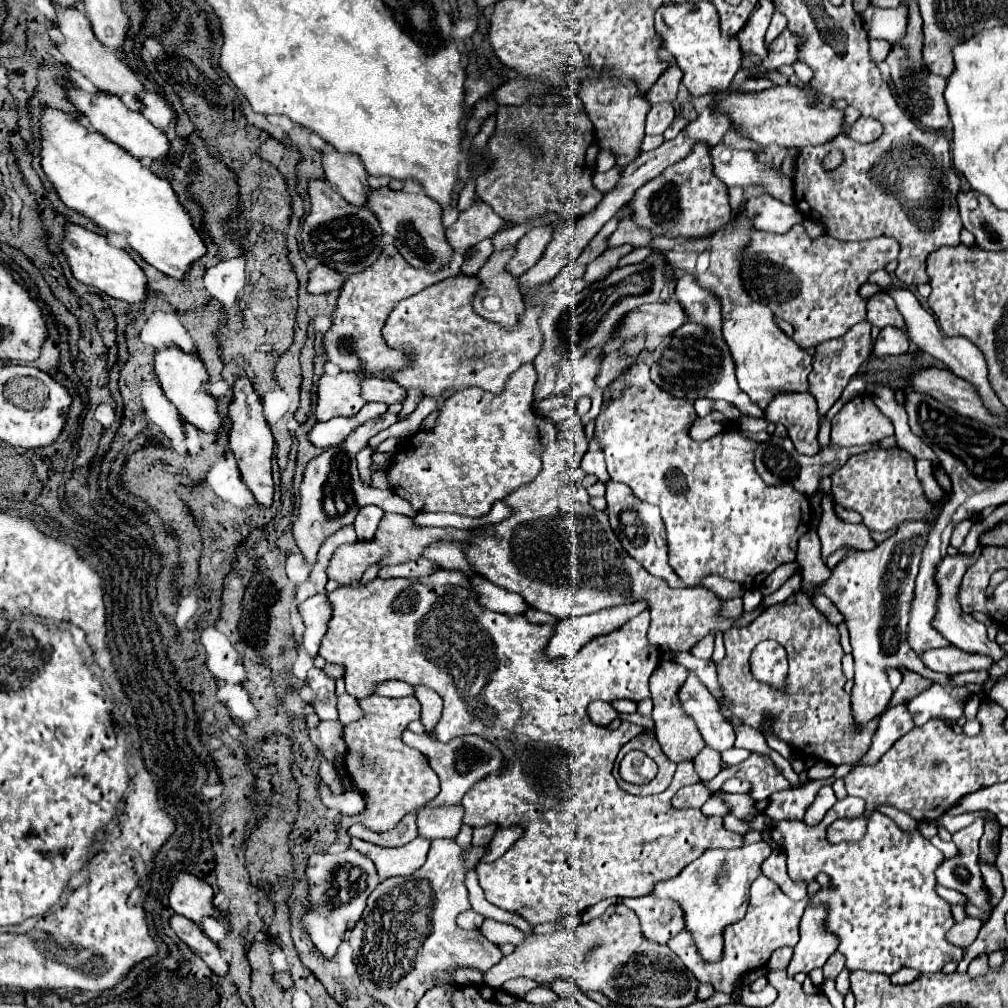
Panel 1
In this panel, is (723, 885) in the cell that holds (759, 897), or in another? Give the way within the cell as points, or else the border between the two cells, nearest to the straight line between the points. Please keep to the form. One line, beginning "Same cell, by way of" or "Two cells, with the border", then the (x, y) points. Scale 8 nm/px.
Two cells, with the border (724, 943), (724, 930), (730, 924), (740, 921), (746, 915), (750, 886), (762, 874)

